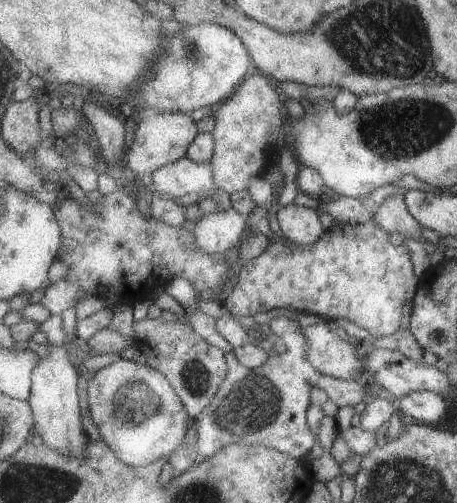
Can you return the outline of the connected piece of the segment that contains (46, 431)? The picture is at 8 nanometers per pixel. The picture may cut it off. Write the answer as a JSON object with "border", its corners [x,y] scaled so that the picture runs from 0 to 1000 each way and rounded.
{"border":[[[107,686],[109,704],[105,712],[94,712],[72,740],[72,765],[68,769],[68,787],[61,795],[74,819],[77,843],[72,865],[92,871],[92,879],[140,905],[153,905],[155,911],[177,913],[184,907],[184,895],[193,885],[186,851],[177,839],[177,791],[168,779],[168,736],[158,706],[138,690]]]}

